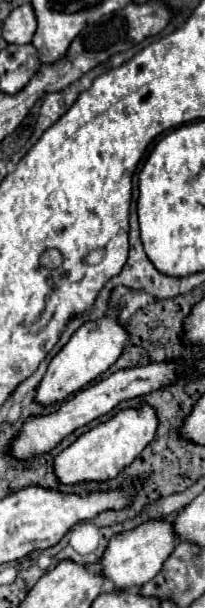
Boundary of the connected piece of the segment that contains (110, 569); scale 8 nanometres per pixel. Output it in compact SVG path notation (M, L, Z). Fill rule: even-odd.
M150 519L142 525L138 525L130 533L118 533L110 539L108 549L104 551L100 563L102 563L102 575L112 579L116 589L134 589L136 585L148 583L156 573L160 573L164 561L170 557L172 549L178 545L176 533L172 533L172 521L168 519Z

